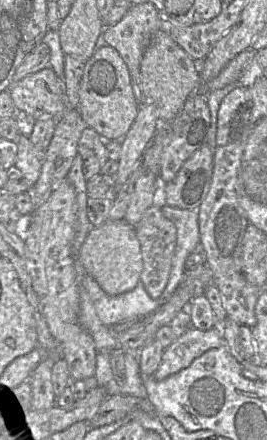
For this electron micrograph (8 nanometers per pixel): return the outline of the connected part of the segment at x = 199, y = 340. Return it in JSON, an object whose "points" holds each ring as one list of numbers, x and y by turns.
{"points":[[215,326,207,331,190,327,178,337,162,355,153,377,160,381,187,368,203,353,223,344,222,330]]}

